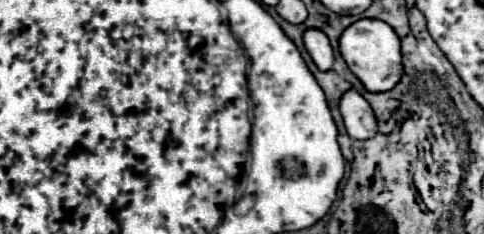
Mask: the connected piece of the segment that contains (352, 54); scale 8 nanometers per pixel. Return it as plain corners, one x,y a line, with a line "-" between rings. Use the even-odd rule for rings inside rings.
359,19
359,21
351,23
341,35
339,51
341,51
347,67
357,75
357,79
371,93
381,93
381,91
393,89
399,83
401,75
403,75
399,37
385,21

